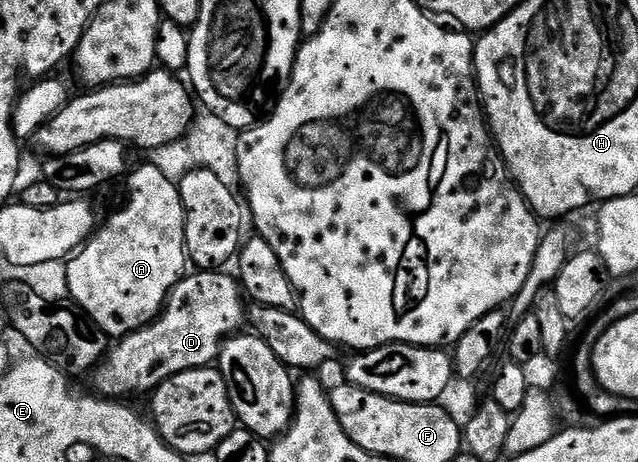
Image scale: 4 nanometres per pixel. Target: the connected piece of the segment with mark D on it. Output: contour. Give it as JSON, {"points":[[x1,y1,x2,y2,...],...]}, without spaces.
{"points":[[195,270,194,275,187,274,172,290,170,298,162,309,161,315,148,326,132,332,130,335,121,336,118,343,109,348,108,354,93,372,93,390,99,396,111,401,121,400,121,395,134,395,137,391,153,393,165,379,176,373,184,373,188,369,209,367,222,354,222,344,227,339,239,334,248,319,247,304,242,304,244,292,233,274,225,275,225,270,200,271]]}

